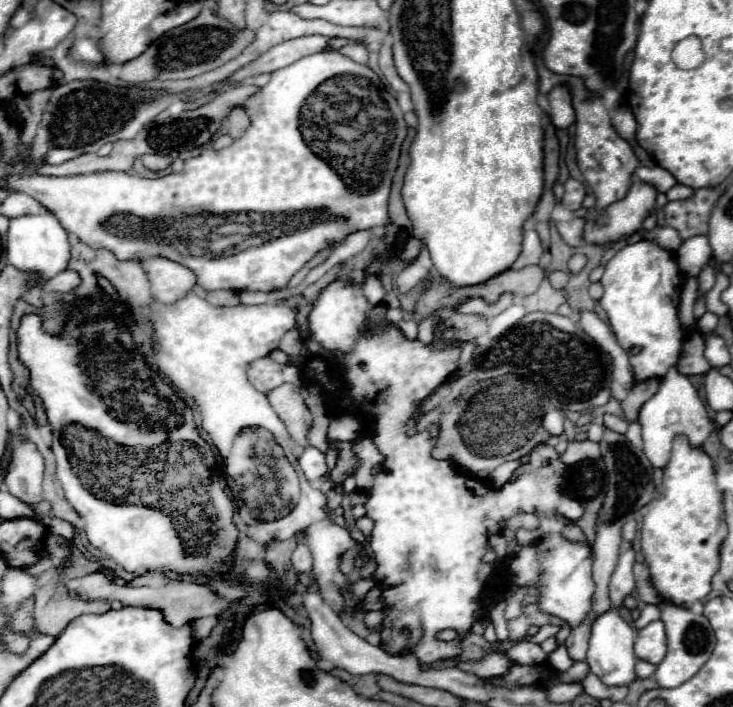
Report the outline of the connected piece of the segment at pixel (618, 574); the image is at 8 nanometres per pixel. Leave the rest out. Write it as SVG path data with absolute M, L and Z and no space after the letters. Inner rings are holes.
M630 545L622 547L618 565L612 573L610 581L610 601L614 607L622 607L622 599L634 591L634 575L632 575L632 565L634 565L634 549Z

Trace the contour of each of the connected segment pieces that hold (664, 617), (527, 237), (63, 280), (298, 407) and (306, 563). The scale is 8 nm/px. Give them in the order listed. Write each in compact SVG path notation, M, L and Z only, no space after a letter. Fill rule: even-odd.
M660 603L658 607L660 607L660 621L666 627L668 653L666 653L664 661L656 667L654 679L658 681L660 687L678 687L684 681L692 679L698 673L698 669L708 661L708 657L714 651L716 635L710 627L710 621L698 609L674 607L672 603Z
M524 229L524 243L522 243L522 253L520 257L516 259L516 263L512 265L512 269L522 269L526 265L532 265L532 263L538 263L540 255L542 255L542 243L540 243L540 237L534 229Z
M64 271L64 273L56 275L54 279L50 279L48 283L42 283L40 287L44 291L74 291L78 287L78 283L82 283L82 279L78 279L76 271Z
M280 385L272 393L268 393L270 405L284 421L292 441L296 445L308 447L308 431L310 431L310 411L300 395L300 389L292 389L292 385Z
M298 545L292 553L292 565L296 569L296 573L302 573L302 571L310 571L312 569L312 555L308 551L306 545Z

